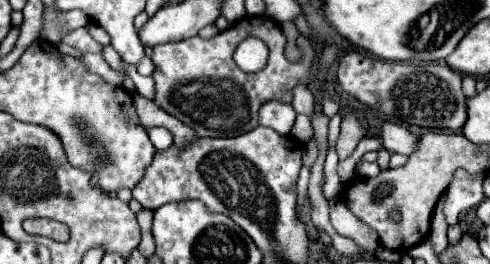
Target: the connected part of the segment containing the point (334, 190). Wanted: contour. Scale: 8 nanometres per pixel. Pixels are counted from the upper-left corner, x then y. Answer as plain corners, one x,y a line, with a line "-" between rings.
328,136
328,142
330,142
330,152
326,156
326,162
324,162
324,196
328,200
332,200
334,196
340,194
342,190
342,182
340,182
340,176
336,172
336,166
338,166
338,156
334,152
334,142
336,142
338,136

